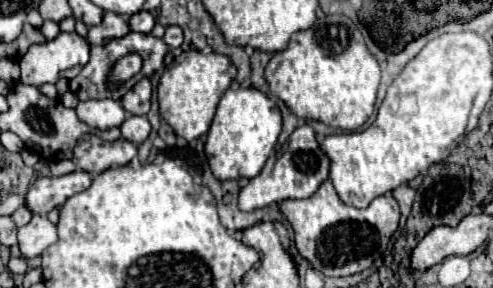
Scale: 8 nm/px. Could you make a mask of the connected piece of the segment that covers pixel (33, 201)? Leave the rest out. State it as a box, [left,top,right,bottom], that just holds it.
[25,170,93,216]

